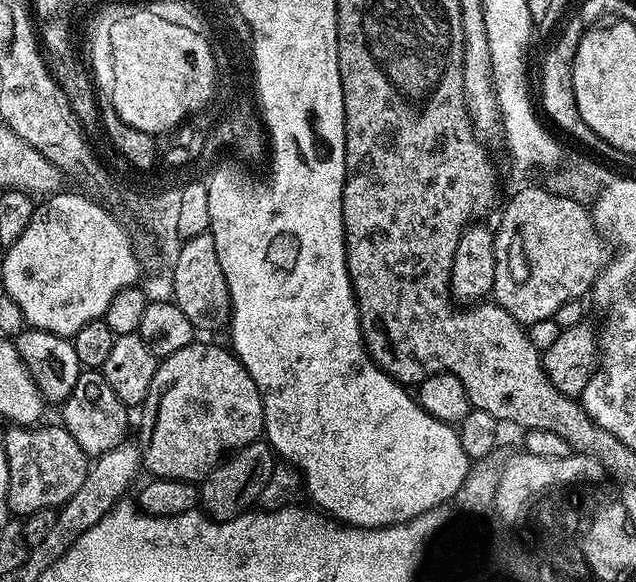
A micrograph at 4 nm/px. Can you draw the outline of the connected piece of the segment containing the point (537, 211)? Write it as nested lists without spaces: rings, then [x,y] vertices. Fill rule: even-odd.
[[[544,188],[518,189],[500,216],[500,229],[497,227],[494,232],[496,265],[492,296],[495,303],[501,304],[519,324],[525,326],[553,319],[562,306],[579,301],[579,296],[586,295],[591,288],[593,291],[606,267],[604,240],[591,211],[587,207],[584,209],[579,199]]]

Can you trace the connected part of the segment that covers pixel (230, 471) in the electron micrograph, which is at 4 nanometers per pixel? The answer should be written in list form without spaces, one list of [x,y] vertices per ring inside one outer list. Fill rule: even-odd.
[[[257,442],[235,449],[199,485],[199,507],[217,522],[243,516],[259,501],[262,490],[266,490],[277,467],[277,457],[272,451],[272,445],[267,442]]]

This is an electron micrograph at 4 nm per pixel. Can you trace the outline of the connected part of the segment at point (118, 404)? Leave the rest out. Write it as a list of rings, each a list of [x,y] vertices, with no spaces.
[[[84,370],[81,371],[78,382],[74,382],[74,390],[69,394],[67,400],[63,401],[64,420],[62,426],[82,446],[84,453],[90,458],[97,458],[114,450],[116,446],[123,443],[128,432],[129,409],[110,390],[110,382],[106,382],[103,371]]]

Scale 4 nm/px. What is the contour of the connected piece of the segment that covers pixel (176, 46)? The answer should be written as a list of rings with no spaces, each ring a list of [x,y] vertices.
[[[137,10],[130,14],[120,14],[120,24],[112,28],[112,44],[116,44],[114,109],[122,121],[130,126],[151,134],[168,132],[175,124],[183,125],[193,114],[207,109],[213,103],[217,89],[217,71],[207,35],[197,39],[186,31],[186,25],[177,27],[156,19],[156,16],[149,16],[143,10]]]

